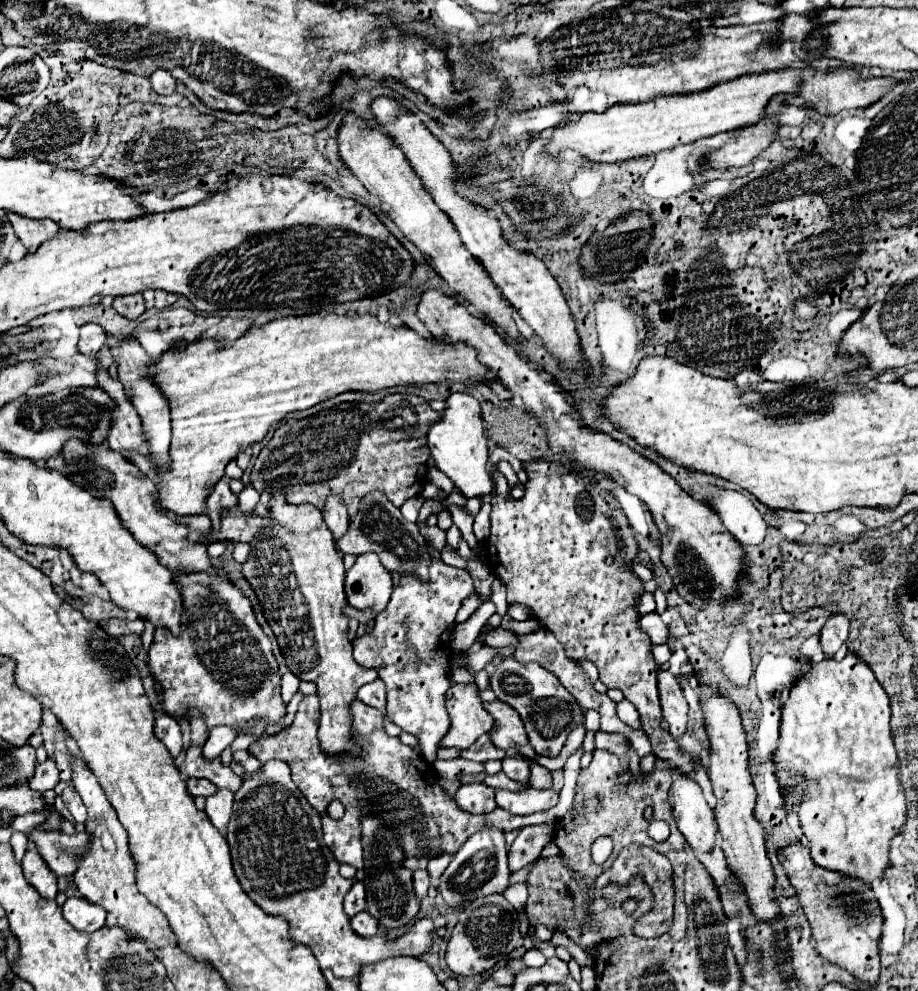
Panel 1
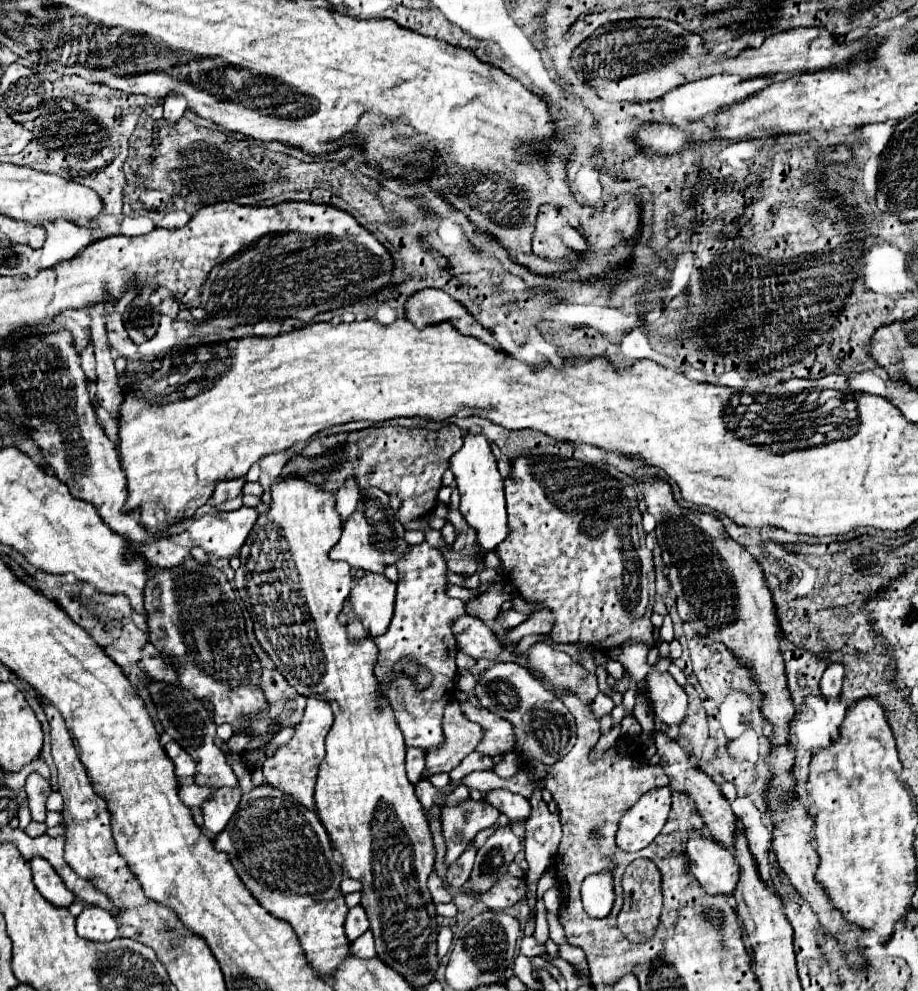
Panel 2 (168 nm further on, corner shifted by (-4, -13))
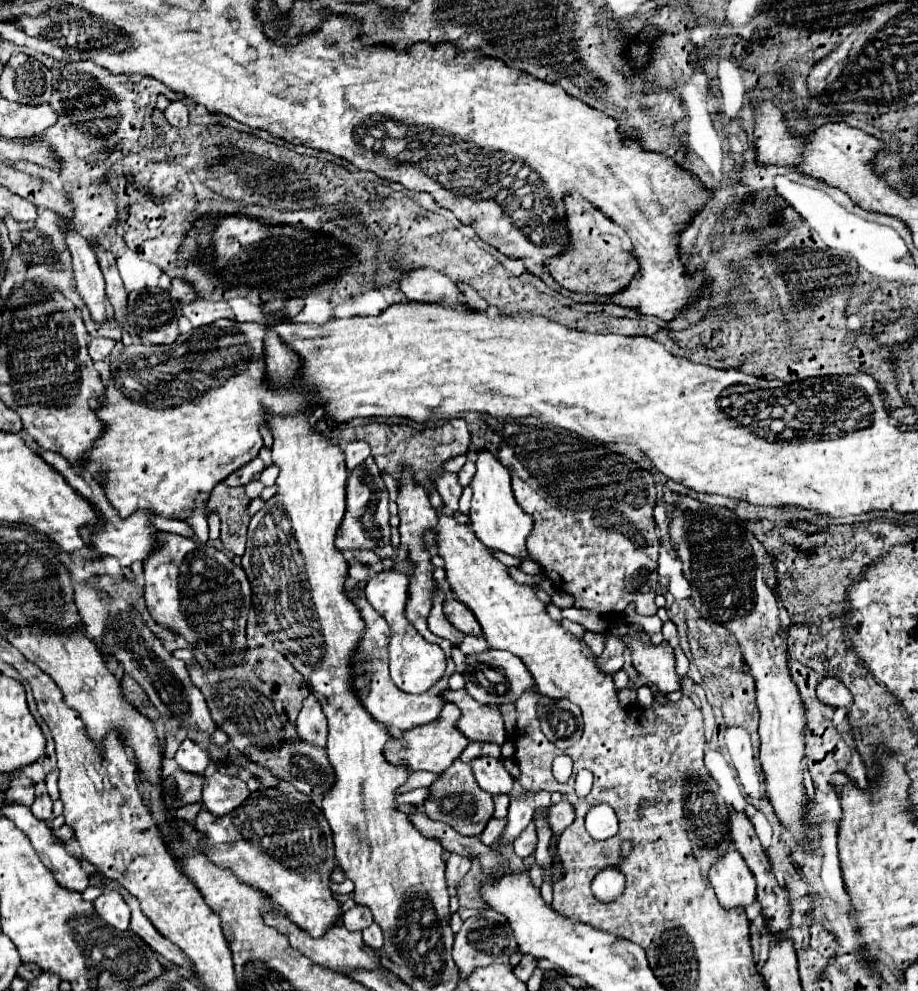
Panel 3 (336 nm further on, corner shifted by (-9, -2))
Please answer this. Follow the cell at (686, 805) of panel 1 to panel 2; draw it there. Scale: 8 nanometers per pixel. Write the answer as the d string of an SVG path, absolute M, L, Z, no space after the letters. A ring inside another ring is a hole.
M695 831L687 843L687 855L691 873L709 895L733 895L739 869L727 847L719 845L711 837L701 837Z

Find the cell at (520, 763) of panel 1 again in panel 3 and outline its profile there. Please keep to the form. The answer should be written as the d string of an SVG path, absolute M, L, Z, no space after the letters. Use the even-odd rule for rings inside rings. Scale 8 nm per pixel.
M552 804L546 810L546 820L548 820L550 830L552 830L552 840L550 842L554 842L574 822L572 804Z

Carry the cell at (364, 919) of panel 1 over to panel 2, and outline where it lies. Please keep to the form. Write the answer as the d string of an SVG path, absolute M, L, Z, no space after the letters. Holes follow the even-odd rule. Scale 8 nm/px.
M367 931L359 939L351 943L351 955L355 957L375 957L375 943L373 943L373 933Z

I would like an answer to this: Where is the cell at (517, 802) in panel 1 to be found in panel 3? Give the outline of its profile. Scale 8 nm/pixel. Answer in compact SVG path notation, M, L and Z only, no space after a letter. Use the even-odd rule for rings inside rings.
M478 758L472 764L476 782L488 794L510 794L514 788L514 778L504 770L498 758Z

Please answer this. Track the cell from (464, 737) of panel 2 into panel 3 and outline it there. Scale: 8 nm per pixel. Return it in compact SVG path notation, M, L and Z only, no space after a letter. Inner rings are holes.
M446 702L440 716L432 724L414 728L414 730L406 732L404 738L392 740L390 744L386 744L386 760L388 762L406 762L412 770L428 770L434 774L442 774L462 754L462 750L470 742L462 732L458 732L458 728L456 728L458 718L460 718L460 708L452 702Z

